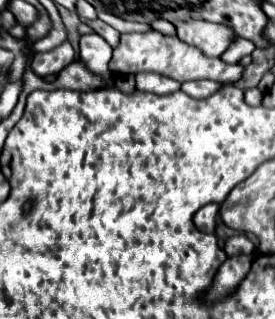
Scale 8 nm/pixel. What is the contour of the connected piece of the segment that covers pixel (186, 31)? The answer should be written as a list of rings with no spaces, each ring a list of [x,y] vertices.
[[[202,19],[176,21],[176,35],[188,45],[198,47],[208,57],[220,57],[234,41],[234,29],[220,23],[210,23]]]

